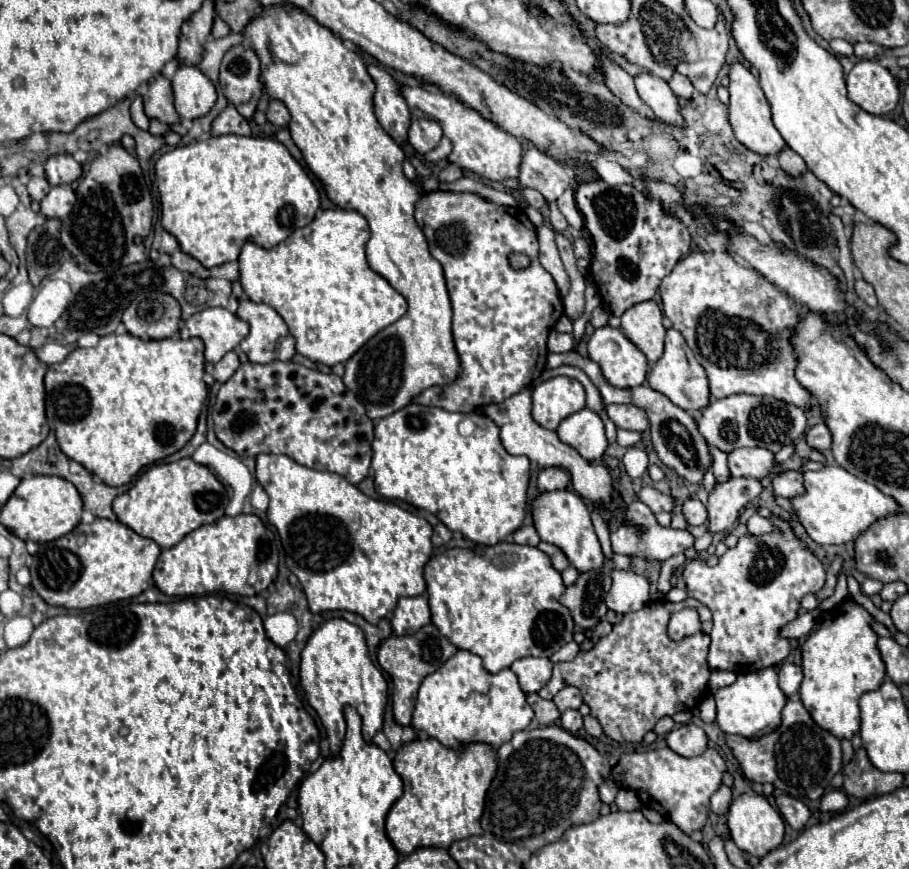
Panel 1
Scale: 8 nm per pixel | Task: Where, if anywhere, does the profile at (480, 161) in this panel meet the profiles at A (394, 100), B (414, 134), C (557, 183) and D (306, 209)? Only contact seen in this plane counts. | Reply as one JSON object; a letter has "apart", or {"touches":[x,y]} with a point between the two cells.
{"A":{"touches":[405,101]},"B":{"touches":[431,119]},"C":{"touches":[520,163]},"D":"apart"}

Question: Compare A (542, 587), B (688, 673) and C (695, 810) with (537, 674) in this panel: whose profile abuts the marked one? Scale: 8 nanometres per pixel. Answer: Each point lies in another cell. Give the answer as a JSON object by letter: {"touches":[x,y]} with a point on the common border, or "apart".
{"A":{"touches":[527,656]},"B":{"touches":[550,679]},"C":"apart"}

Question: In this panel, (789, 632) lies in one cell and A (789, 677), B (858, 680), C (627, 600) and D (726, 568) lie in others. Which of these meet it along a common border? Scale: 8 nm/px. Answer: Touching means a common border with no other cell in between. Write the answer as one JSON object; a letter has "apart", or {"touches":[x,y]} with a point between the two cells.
{"A":"apart","B":{"touches":[810,632]},"C":"apart","D":{"touches":[784,625]}}

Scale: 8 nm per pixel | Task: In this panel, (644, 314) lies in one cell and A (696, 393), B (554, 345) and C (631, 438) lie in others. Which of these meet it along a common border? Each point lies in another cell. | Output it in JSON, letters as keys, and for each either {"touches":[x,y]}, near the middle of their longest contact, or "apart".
{"A":{"touches":[662,351]},"B":"apart","C":"apart"}

